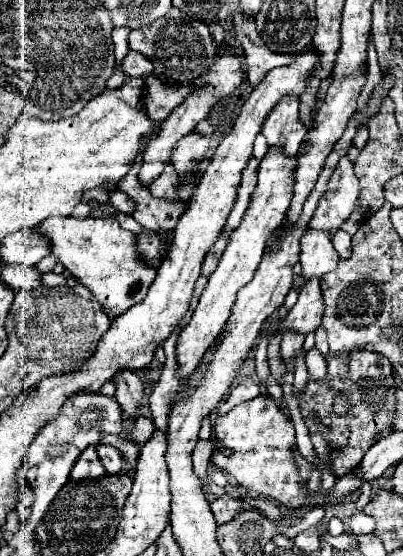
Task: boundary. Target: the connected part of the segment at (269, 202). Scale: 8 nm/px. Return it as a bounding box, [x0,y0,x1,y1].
[177,150,297,378]

